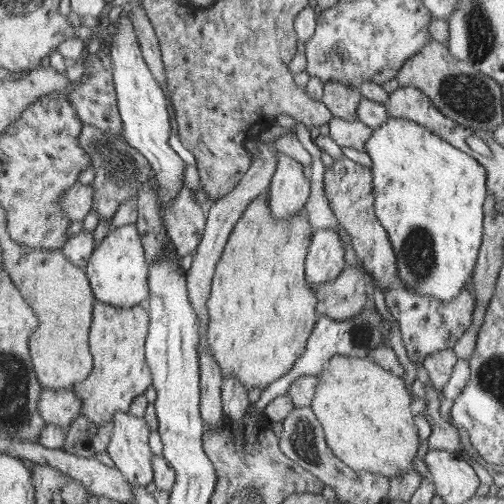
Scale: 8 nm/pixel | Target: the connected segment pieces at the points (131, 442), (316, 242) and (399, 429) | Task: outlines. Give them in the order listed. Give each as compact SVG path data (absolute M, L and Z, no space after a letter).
M118 411L111 422L113 434L106 452L128 483L147 487L153 482L154 456L149 446L149 424L145 417L122 411Z
M314 230L305 262L306 286L316 292L320 284L338 278L346 266L344 253L344 244L334 230Z
M334 355L318 375L310 407L322 425L327 446L340 462L358 473L377 473L391 480L414 469L414 458L420 448L415 415L411 410L412 399L402 378L384 370L370 358Z

